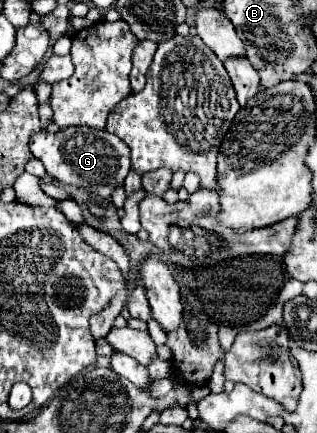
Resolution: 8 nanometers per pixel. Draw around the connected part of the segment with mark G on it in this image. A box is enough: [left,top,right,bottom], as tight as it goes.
[31,126,129,202]

